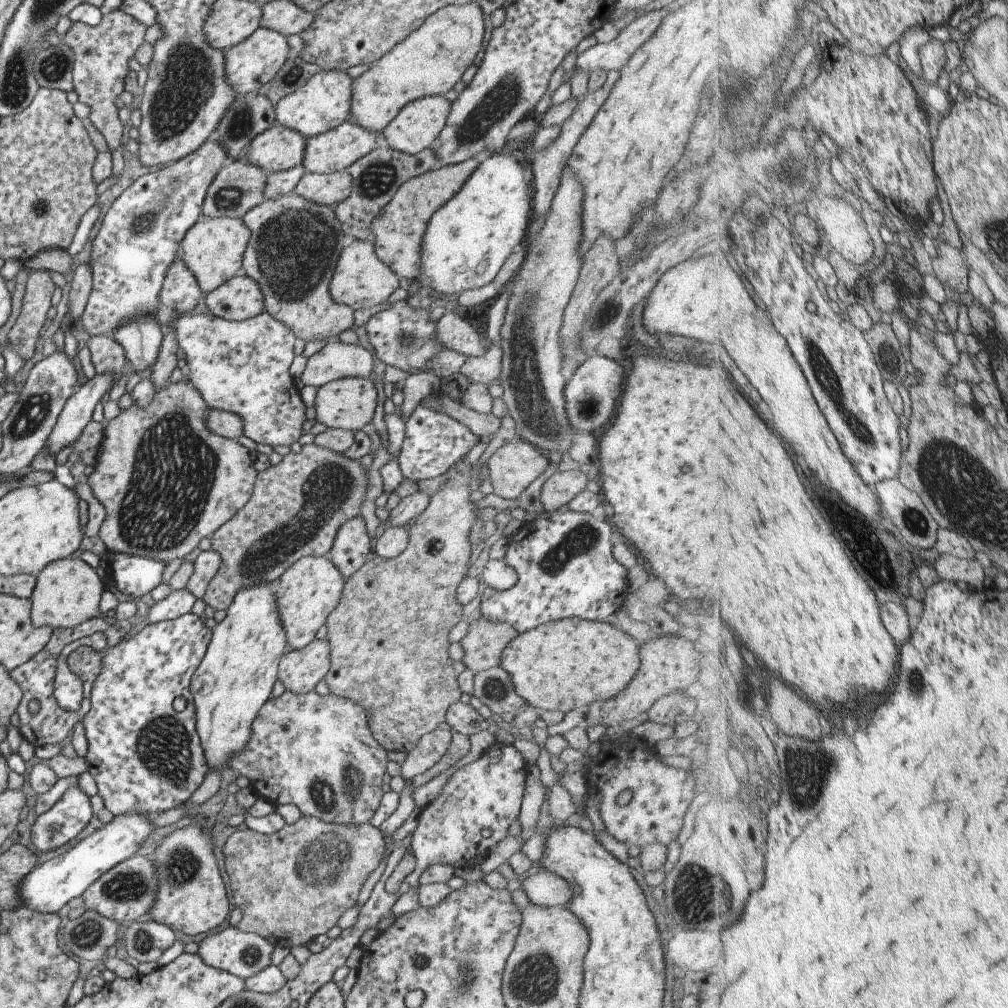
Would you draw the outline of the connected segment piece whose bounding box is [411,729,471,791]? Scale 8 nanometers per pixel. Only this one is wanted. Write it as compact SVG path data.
M453 729L450 732L452 734L452 743L449 750L444 754L444 756L442 756L442 759L435 766L432 766L432 768L430 768L426 773L423 775L417 775L411 779L412 791L415 791L420 786L427 784L438 774L446 771L448 765L458 762L469 753L471 749L469 736L465 736Z

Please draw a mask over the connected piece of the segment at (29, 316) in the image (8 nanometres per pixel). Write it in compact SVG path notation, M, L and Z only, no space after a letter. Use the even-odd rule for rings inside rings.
M31 270L20 316L8 334L8 346L25 361L36 353L36 341L40 339L40 330L52 305L52 296L57 288L53 275L49 270Z

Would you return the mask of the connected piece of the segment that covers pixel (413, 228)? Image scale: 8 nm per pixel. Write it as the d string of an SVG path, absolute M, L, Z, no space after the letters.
M483 151L458 165L440 164L432 171L404 182L394 197L384 203L383 212L373 221L370 228L374 236L372 244L376 255L391 272L409 281L419 276L422 265L422 240L431 216L461 190L476 168L492 154L492 151Z

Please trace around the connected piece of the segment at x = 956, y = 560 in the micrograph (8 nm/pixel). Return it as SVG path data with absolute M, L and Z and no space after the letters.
M942 554L933 564L935 571L943 581L956 582L961 581L967 585L973 585L977 590L986 588L984 580L986 580L986 570L980 564L980 560L964 559L952 554Z

